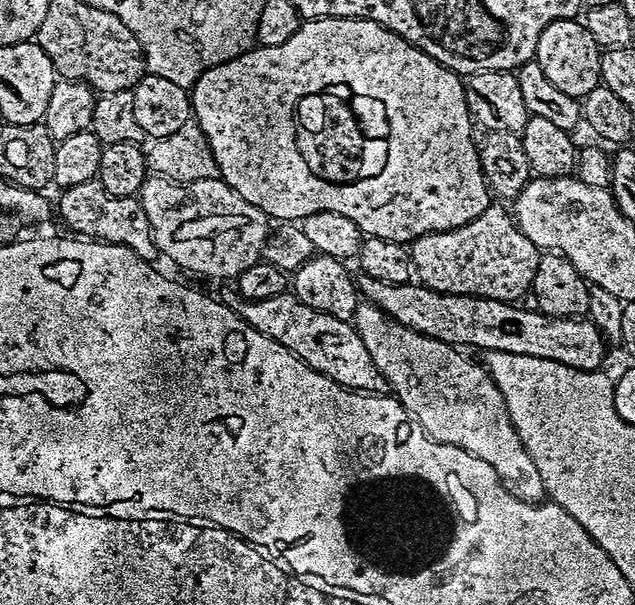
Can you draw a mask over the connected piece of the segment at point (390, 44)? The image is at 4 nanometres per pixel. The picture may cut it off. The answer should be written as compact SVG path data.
M317 17L301 20L298 31L278 47L257 44L242 55L226 63L218 63L204 72L192 84L192 115L209 141L210 151L219 169L219 178L224 181L246 203L258 207L280 223L299 223L306 215L318 211L338 211L346 219L354 219L358 227L369 237L390 239L391 241L414 242L430 232L446 232L460 228L482 215L490 204L488 180L480 166L480 151L477 142L472 142L474 122L468 113L461 74L426 55L397 33L391 33L373 21L363 21L360 17Z

